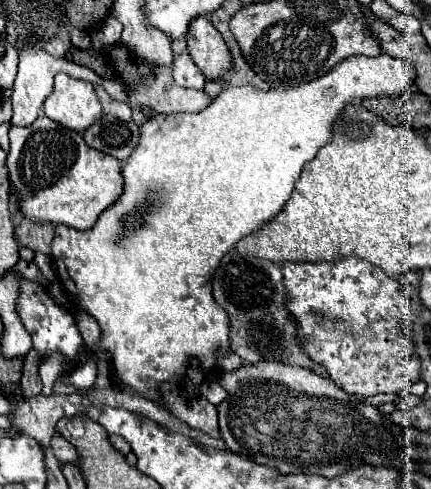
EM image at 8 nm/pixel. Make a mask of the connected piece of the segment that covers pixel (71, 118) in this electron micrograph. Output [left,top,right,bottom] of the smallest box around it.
[45,74,103,132]

